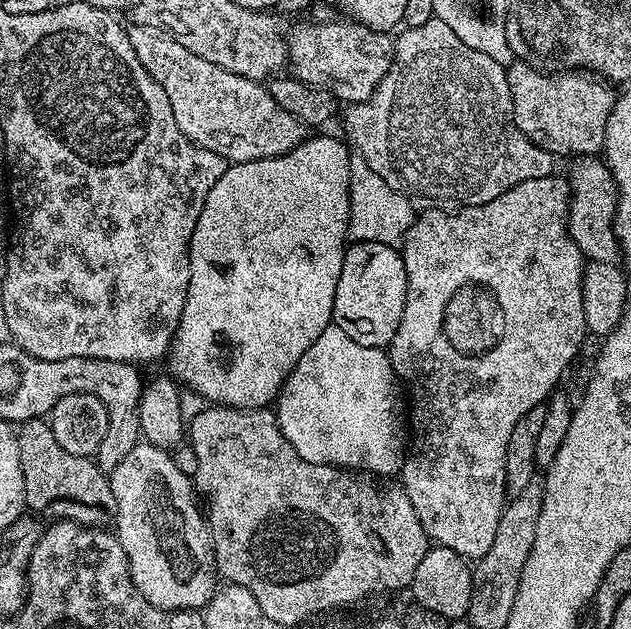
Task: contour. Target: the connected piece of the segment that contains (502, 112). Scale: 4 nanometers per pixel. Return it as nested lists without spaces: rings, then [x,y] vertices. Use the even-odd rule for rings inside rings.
[[[433,16],[427,18],[427,22],[422,22],[419,26],[412,27],[411,30],[403,29],[401,31],[403,34],[397,35],[394,43],[394,59],[384,80],[380,80],[376,92],[372,92],[368,100],[355,102],[347,109],[350,110],[346,114],[346,130],[350,133],[349,145],[366,161],[368,168],[372,168],[372,172],[384,176],[388,188],[392,188],[398,194],[403,194],[418,208],[479,206],[488,200],[496,200],[496,196],[508,192],[508,188],[516,188],[516,184],[524,184],[524,180],[536,180],[540,176],[554,174],[555,155],[532,144],[528,136],[524,136],[514,123],[514,105],[510,95],[510,85],[506,79],[506,67],[492,60],[492,56],[484,56],[484,52],[476,52],[476,48],[468,48],[468,44],[464,44],[464,40],[460,40],[460,36],[456,36],[456,32],[452,32],[452,28],[444,24],[444,20]]]

